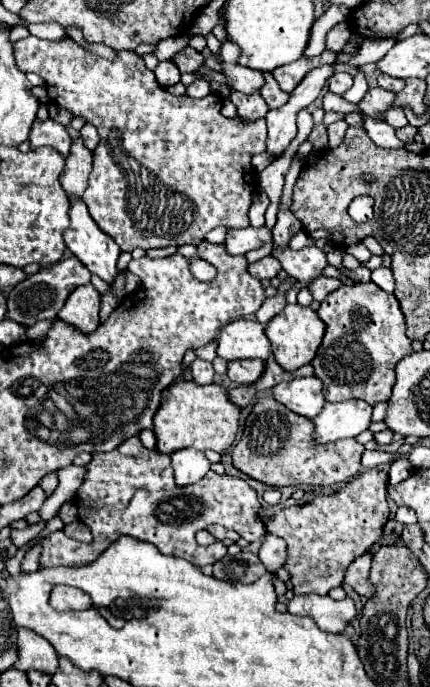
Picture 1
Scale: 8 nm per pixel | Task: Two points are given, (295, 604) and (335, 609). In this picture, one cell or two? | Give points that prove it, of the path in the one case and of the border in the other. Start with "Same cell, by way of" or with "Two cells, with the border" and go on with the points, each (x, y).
Same cell, by way of (314, 599)

